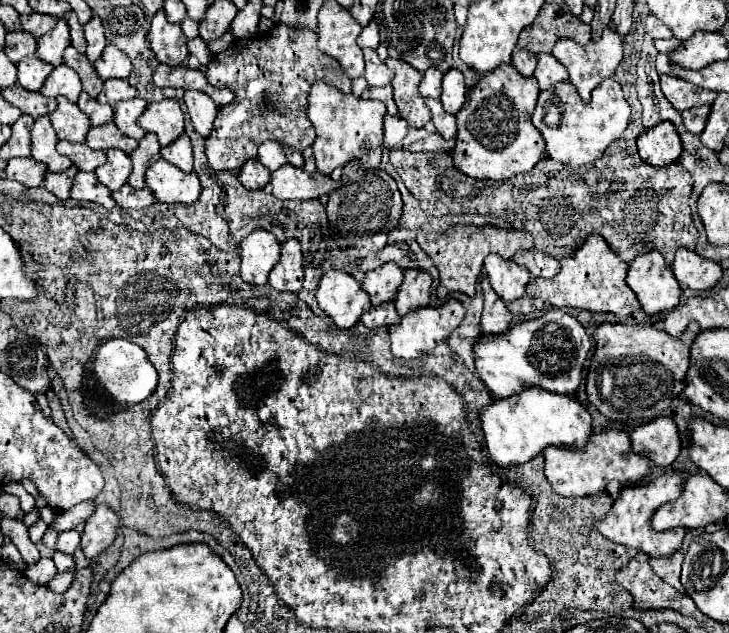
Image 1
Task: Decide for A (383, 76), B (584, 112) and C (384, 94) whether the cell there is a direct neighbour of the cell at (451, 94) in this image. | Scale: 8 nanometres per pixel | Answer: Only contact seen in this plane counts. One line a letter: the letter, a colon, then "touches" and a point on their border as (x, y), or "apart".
A: apart
B: apart
C: apart

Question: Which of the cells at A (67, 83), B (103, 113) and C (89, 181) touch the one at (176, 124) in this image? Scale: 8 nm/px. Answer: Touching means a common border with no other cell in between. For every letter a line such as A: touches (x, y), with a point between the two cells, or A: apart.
A: apart
B: apart
C: apart

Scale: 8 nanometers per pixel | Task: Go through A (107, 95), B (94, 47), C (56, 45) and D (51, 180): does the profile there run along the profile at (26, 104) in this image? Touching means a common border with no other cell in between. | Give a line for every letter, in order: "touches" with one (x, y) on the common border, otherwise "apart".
A: apart
B: apart
C: apart
D: apart

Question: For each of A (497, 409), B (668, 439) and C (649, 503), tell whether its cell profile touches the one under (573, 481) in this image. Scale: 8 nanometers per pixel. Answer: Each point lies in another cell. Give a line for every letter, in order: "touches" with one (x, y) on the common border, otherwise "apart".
A: touches (567, 446)
B: touches (634, 450)
C: touches (634, 484)

